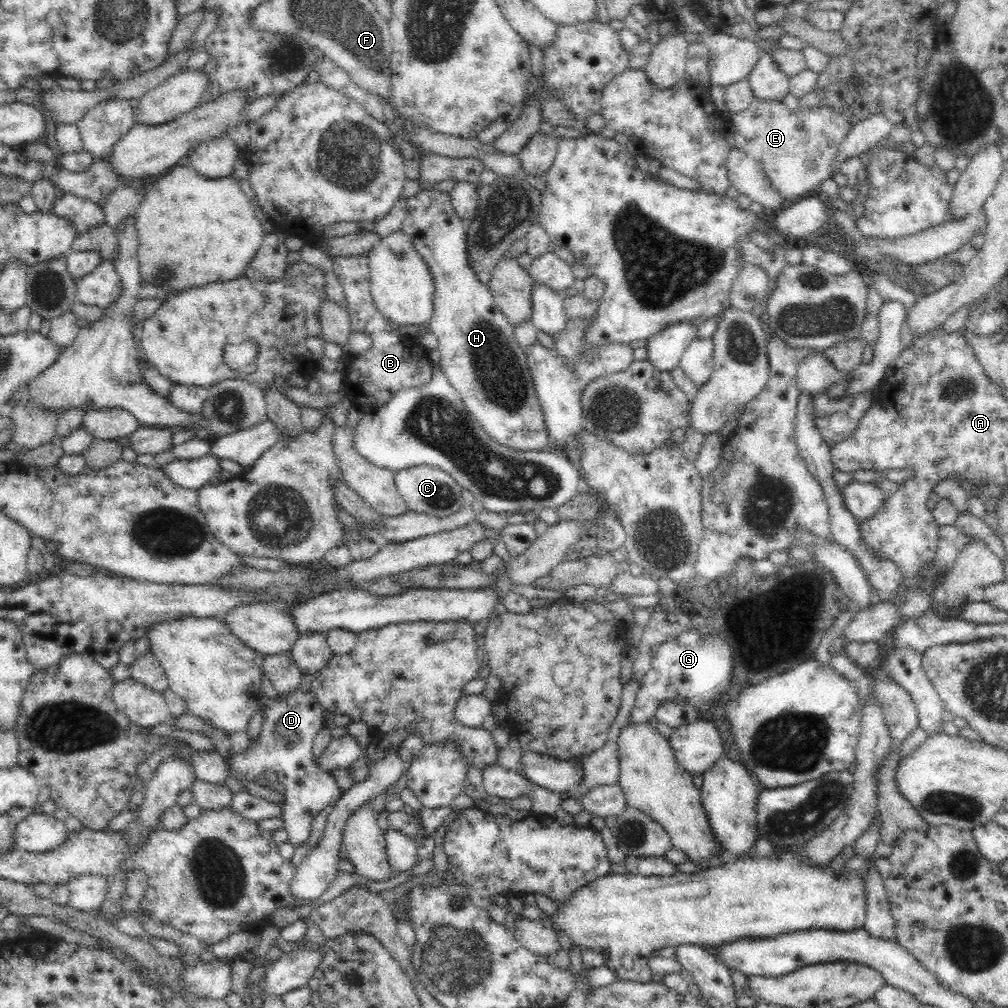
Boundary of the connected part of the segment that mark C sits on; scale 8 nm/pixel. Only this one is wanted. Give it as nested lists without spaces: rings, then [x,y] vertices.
[[[418,465],[395,471],[395,483],[398,492],[405,500],[410,511],[430,516],[445,517],[462,508],[461,486],[445,471],[438,467]]]

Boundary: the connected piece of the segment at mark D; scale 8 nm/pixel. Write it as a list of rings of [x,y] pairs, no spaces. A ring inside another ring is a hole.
[[[296,690],[290,696],[278,696],[278,700],[266,700],[264,705],[262,731],[252,748],[244,754],[232,752],[226,757],[228,771],[235,770],[249,781],[262,778],[266,769],[277,774],[278,783],[285,787],[283,800],[283,828],[288,832],[288,840],[294,847],[308,840],[310,822],[319,812],[335,803],[343,793],[331,773],[317,767],[312,742],[317,733],[324,728],[326,711],[311,693]]]

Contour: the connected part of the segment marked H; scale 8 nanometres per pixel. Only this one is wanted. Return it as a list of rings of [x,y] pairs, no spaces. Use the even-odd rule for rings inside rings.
[[[427,186],[418,191],[414,196],[407,198],[406,210],[403,218],[402,231],[412,241],[412,247],[416,249],[416,252],[420,254],[423,261],[428,265],[430,274],[433,278],[434,283],[434,294],[433,294],[433,313],[430,317],[429,322],[426,324],[425,329],[429,330],[438,339],[437,349],[441,354],[441,361],[439,367],[443,370],[443,373],[448,378],[448,383],[458,392],[468,409],[471,416],[476,419],[482,426],[483,429],[500,444],[510,447],[514,450],[524,451],[542,451],[549,449],[549,440],[547,428],[544,422],[544,415],[542,407],[540,406],[535,385],[533,384],[532,373],[528,368],[528,361],[524,348],[522,348],[516,339],[514,334],[514,326],[510,324],[510,321],[506,318],[506,315],[495,305],[492,291],[489,289],[489,285],[480,283],[478,276],[474,274],[474,269],[468,261],[468,246],[467,237],[464,230],[461,218],[456,214],[454,207],[452,207],[451,198],[449,193],[442,192],[436,188],[436,186]]]

